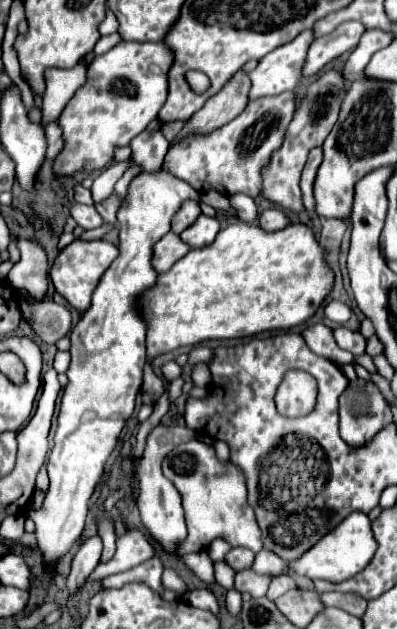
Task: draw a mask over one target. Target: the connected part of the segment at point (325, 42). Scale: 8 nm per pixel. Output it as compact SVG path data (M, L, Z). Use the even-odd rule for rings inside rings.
M343 22L331 34L317 38L307 52L307 60L303 64L303 78L319 74L327 64L331 64L341 54L353 50L359 44L365 28L361 22Z

